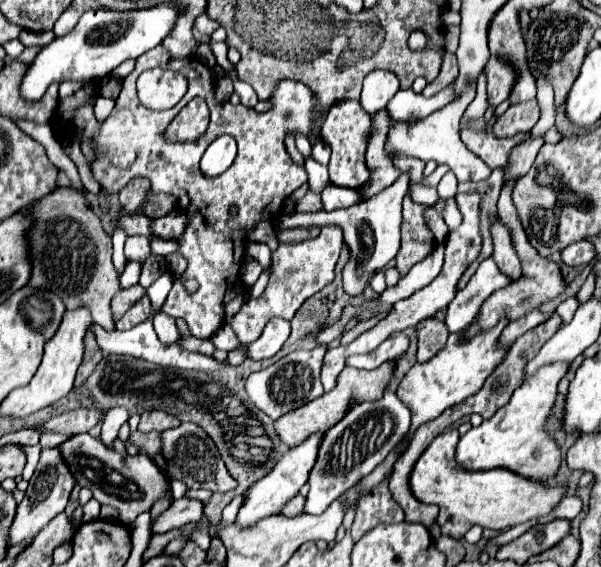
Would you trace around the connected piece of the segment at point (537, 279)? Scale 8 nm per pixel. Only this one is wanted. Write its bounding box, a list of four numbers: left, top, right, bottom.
[468,184,566,336]

